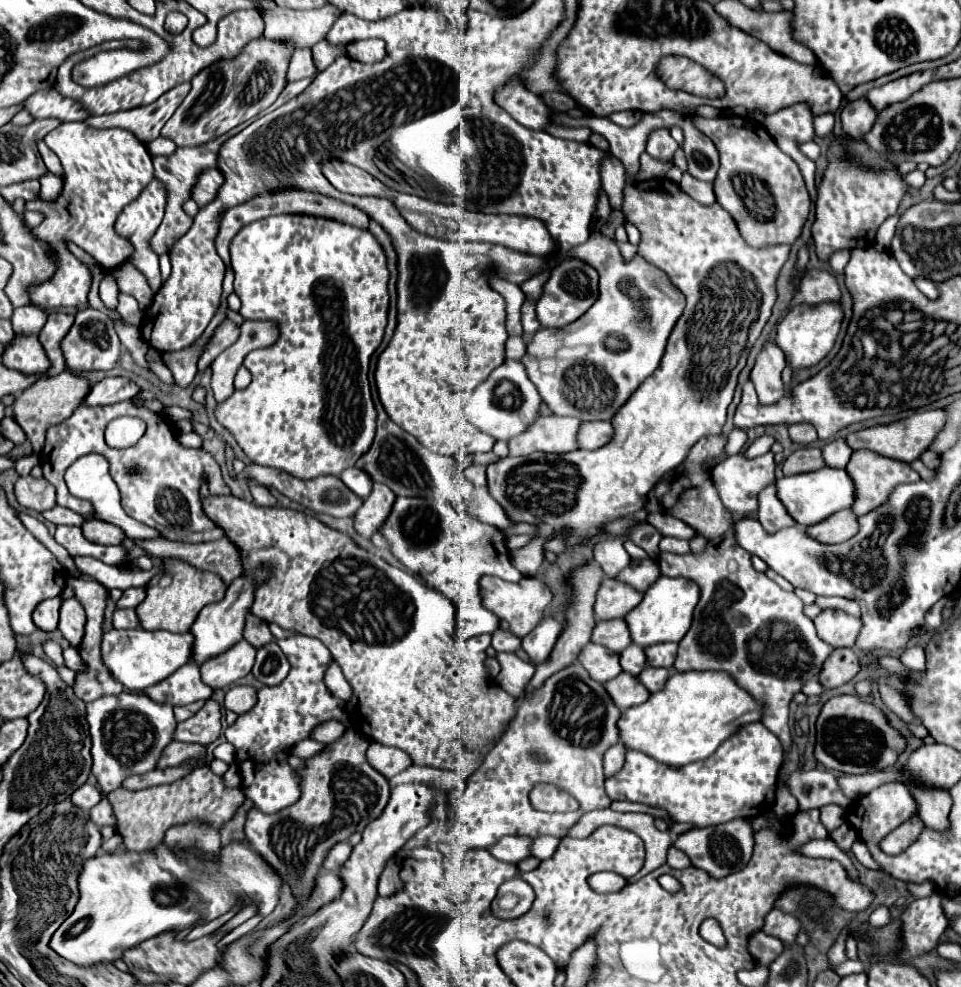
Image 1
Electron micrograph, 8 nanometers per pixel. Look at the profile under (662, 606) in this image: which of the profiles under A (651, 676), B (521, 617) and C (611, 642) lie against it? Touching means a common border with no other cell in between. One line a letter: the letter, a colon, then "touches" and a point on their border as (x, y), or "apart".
A: apart
B: apart
C: touches (628, 629)

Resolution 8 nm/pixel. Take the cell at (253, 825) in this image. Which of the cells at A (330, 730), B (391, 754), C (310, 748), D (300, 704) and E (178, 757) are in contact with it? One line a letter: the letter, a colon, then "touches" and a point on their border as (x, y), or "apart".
A: touches (337, 738)
B: touches (372, 765)
C: touches (315, 754)
D: touches (285, 806)
E: apart

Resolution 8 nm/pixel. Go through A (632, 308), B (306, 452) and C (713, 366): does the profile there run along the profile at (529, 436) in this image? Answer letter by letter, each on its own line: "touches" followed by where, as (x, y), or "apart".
A: touches (568, 416)
B: apart
C: touches (543, 451)

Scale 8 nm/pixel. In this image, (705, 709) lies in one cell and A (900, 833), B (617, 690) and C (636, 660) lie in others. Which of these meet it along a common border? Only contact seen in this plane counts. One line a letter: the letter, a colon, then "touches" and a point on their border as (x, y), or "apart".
A: apart
B: touches (637, 704)
C: apart

